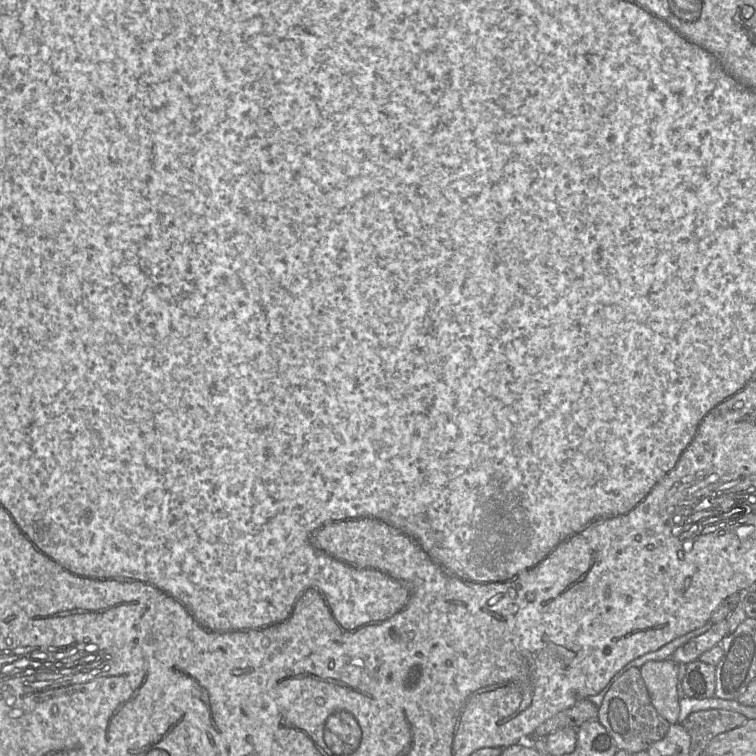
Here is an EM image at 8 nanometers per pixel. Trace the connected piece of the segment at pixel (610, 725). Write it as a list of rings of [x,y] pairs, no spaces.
[[[639,667],[626,670],[612,684],[598,708],[597,718],[614,739],[618,750],[631,754],[647,751],[651,744],[665,737],[670,727],[654,708]]]

